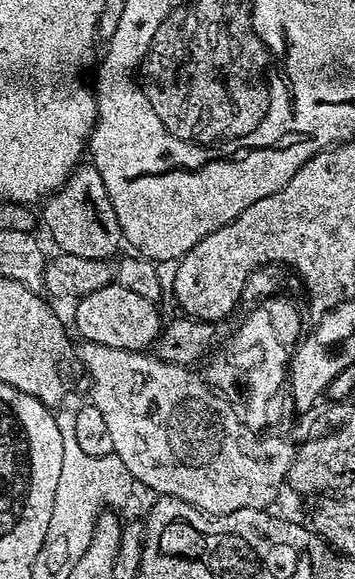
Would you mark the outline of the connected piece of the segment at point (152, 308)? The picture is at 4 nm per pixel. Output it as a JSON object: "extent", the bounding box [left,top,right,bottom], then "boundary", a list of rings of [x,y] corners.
{"extent":[74,284,161,351],"boundary":[[[118,284],[99,288],[95,292],[80,297],[74,303],[75,326],[79,329],[83,342],[105,344],[105,348],[121,348],[122,350],[146,351],[154,347],[161,329],[159,322],[159,306],[144,300],[129,288]]]}

